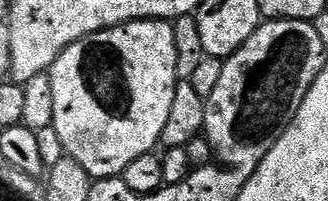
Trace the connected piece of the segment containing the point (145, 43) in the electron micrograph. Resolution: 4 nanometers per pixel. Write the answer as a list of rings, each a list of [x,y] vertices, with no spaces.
[[[131,21],[118,27],[103,29],[101,33],[86,35],[86,39],[78,39],[66,49],[52,64],[50,76],[54,83],[54,119],[52,128],[55,129],[58,139],[62,139],[62,147],[67,156],[73,157],[94,179],[105,177],[120,177],[138,155],[146,155],[153,152],[161,144],[166,121],[170,119],[170,109],[174,104],[174,91],[178,84],[176,72],[178,71],[178,47],[174,47],[174,31],[171,24],[166,21]]]

